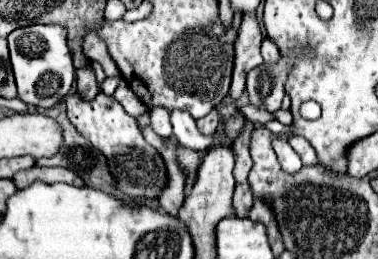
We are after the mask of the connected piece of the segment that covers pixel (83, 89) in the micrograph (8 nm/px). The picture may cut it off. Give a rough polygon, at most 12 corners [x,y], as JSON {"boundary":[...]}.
{"boundary":[[91,65],[77,71],[77,95],[93,101],[99,93]]}

